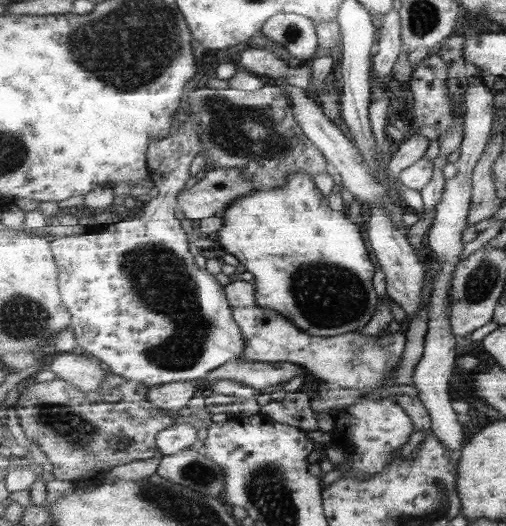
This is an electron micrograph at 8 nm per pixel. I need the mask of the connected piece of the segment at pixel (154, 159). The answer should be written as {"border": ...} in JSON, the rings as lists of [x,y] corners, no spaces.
{"border":[[[197,117],[184,118],[173,132],[163,138],[155,139],[148,150],[148,167],[150,168],[150,180],[159,190],[158,195],[152,198],[138,218],[119,220],[118,222],[102,226],[101,231],[85,231],[83,234],[64,236],[55,238],[52,242],[52,250],[56,263],[59,265],[59,287],[62,288],[64,303],[71,312],[73,322],[71,329],[75,332],[79,346],[86,353],[90,353],[93,358],[101,359],[108,371],[119,375],[121,378],[131,382],[146,384],[150,389],[160,386],[167,386],[169,383],[190,382],[196,379],[206,379],[211,373],[224,367],[226,363],[233,361],[243,354],[245,350],[245,337],[240,325],[235,321],[234,311],[229,303],[224,285],[219,283],[215,274],[209,273],[207,269],[199,267],[195,263],[193,253],[191,253],[191,235],[186,219],[179,219],[175,211],[179,211],[179,194],[187,187],[187,181],[191,179],[190,168],[194,159],[203,152],[203,139],[199,137],[199,121]]]}

